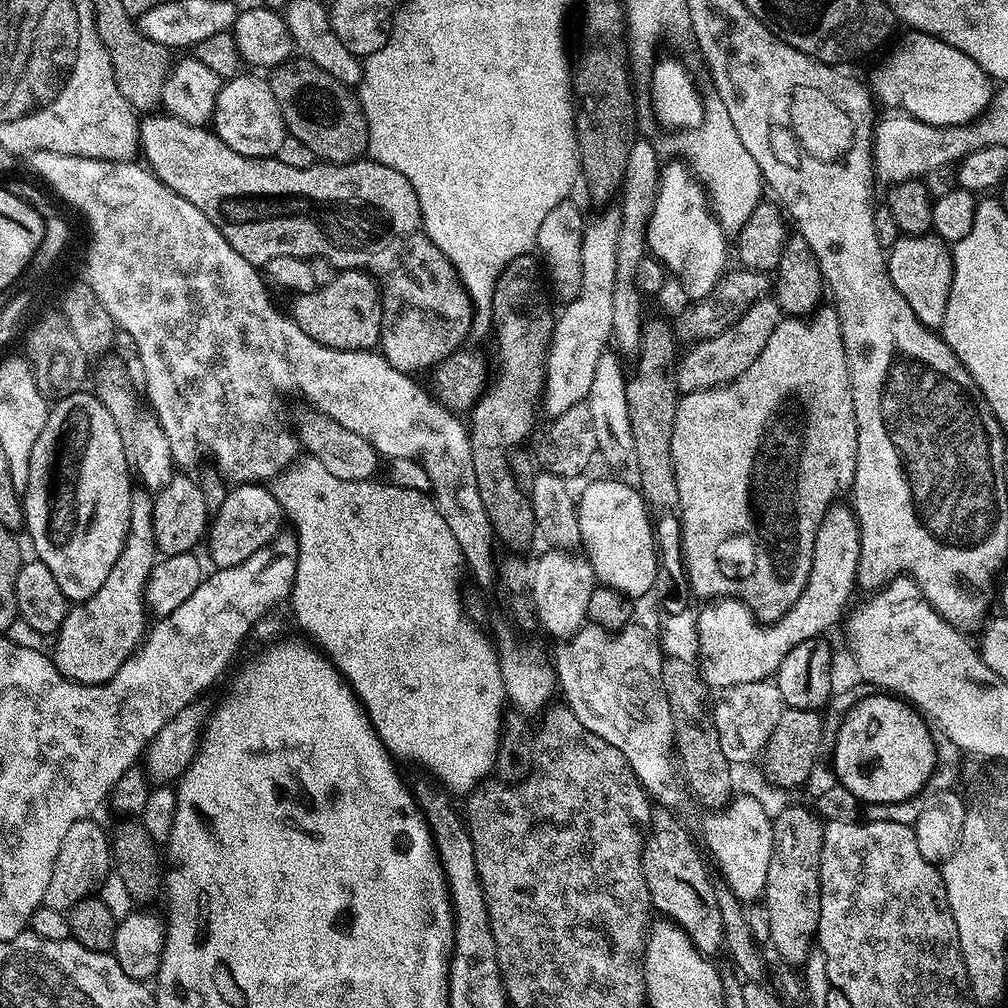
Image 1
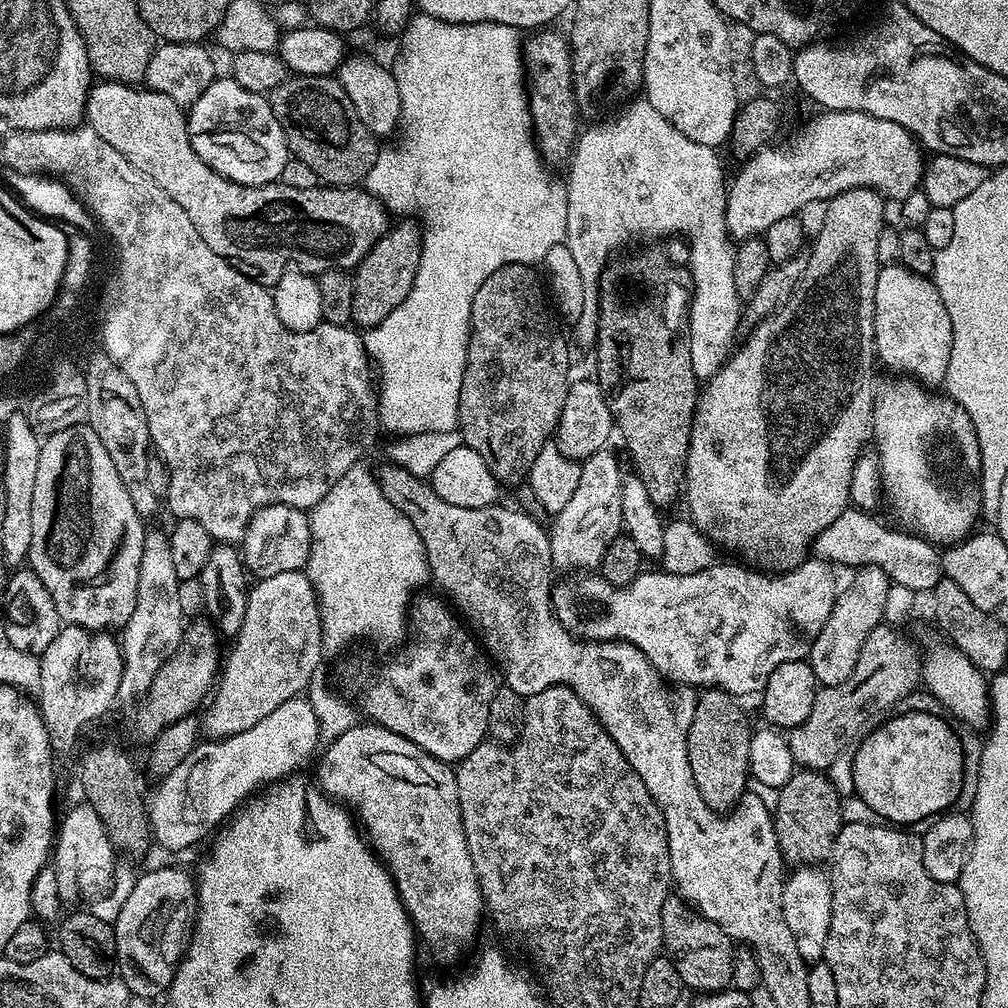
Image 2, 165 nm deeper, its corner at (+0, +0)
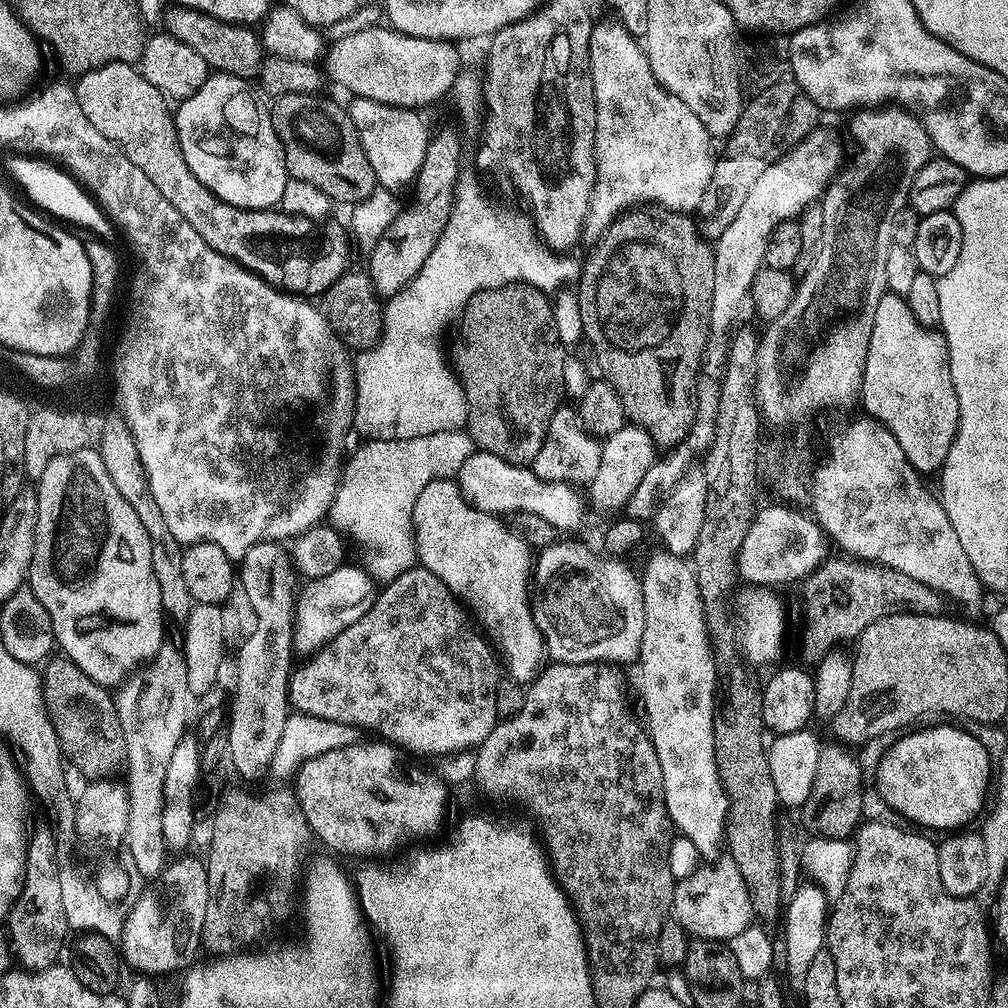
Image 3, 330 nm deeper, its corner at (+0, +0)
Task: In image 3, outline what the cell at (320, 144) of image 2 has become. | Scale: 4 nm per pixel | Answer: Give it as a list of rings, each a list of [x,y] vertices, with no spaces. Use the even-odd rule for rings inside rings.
[[[282,94],[271,101],[272,125],[278,134],[278,142],[284,151],[288,175],[293,180],[310,182],[318,186],[337,205],[353,206],[371,196],[378,187],[374,169],[366,159],[366,150],[354,130],[354,122],[342,103],[323,100],[323,95]]]

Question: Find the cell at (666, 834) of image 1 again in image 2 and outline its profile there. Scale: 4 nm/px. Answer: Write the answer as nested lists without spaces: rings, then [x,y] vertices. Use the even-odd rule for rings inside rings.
[[[669,895],[662,906],[662,934],[664,935],[663,951],[671,960],[674,970],[678,970],[678,978],[685,989],[693,988],[693,993],[707,994],[723,992],[731,985],[734,953],[732,937],[726,935],[717,924],[689,907],[679,895]]]

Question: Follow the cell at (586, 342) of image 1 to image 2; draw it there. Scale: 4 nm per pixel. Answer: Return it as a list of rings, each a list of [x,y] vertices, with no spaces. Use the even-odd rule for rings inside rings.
[[[645,98],[626,105],[620,116],[612,116],[579,133],[567,165],[566,246],[578,265],[578,274],[584,283],[582,316],[574,325],[576,340],[582,347],[591,349],[595,345],[600,275],[614,254],[621,251],[619,248],[627,240],[636,240],[639,236],[668,236],[671,232],[688,232],[688,244],[692,247],[692,253],[688,256],[692,263],[688,309],[690,366],[700,382],[710,381],[724,367],[733,347],[736,327],[740,324],[742,301],[734,286],[734,244],[728,235],[724,213],[726,176],[724,180],[724,168],[716,155],[717,149],[691,141],[676,130]]]

